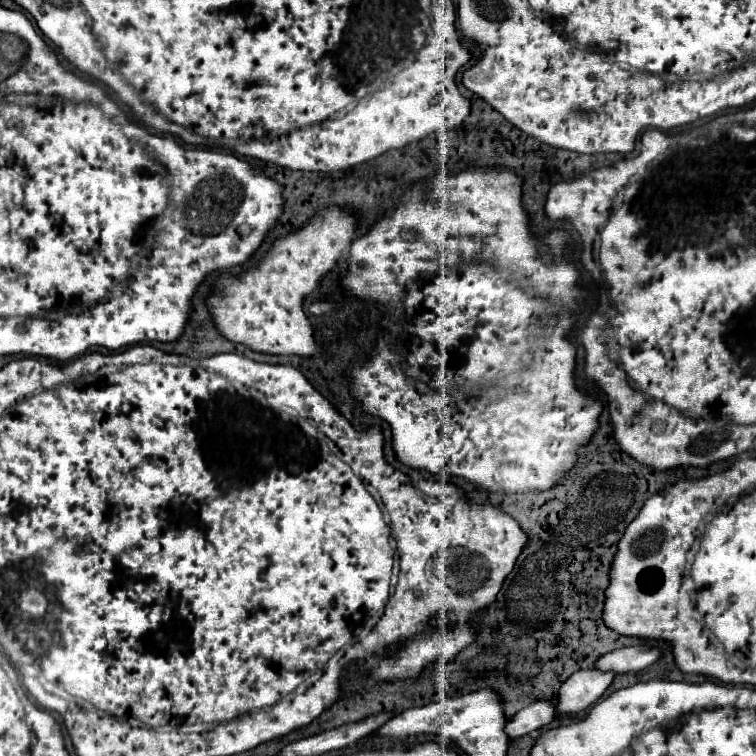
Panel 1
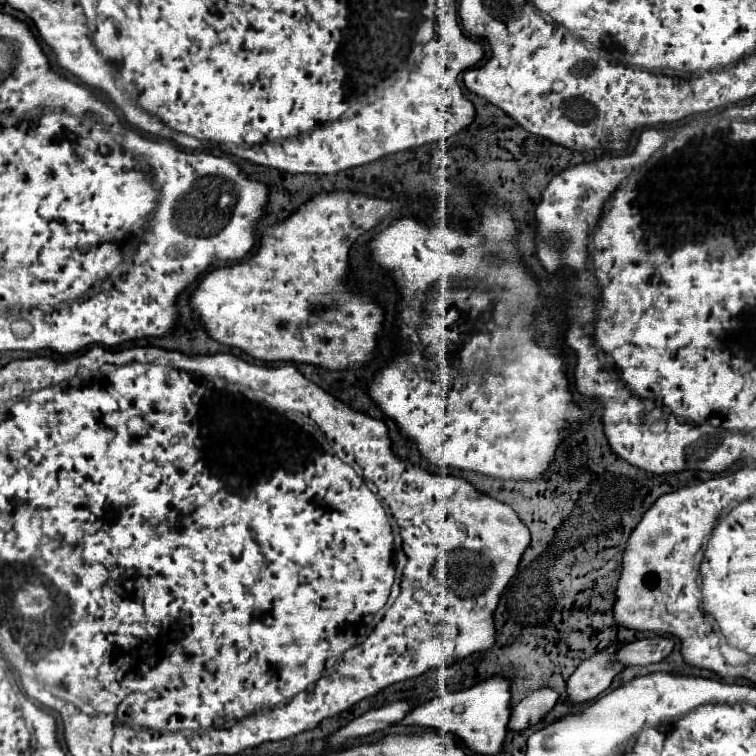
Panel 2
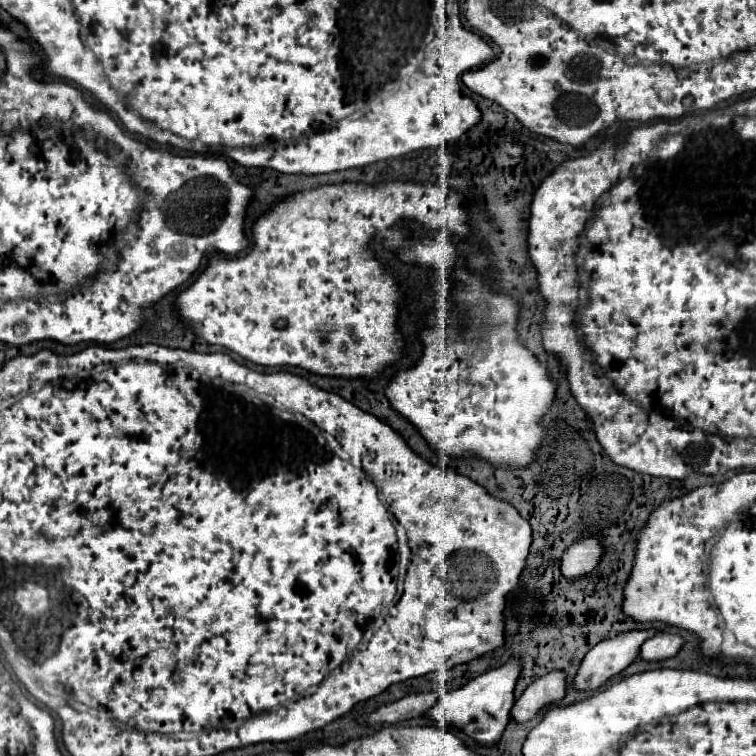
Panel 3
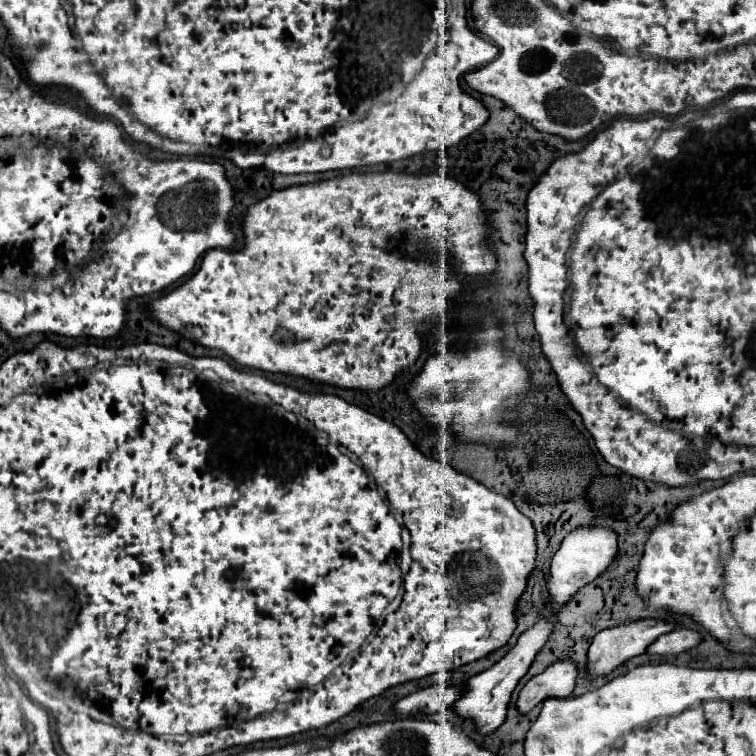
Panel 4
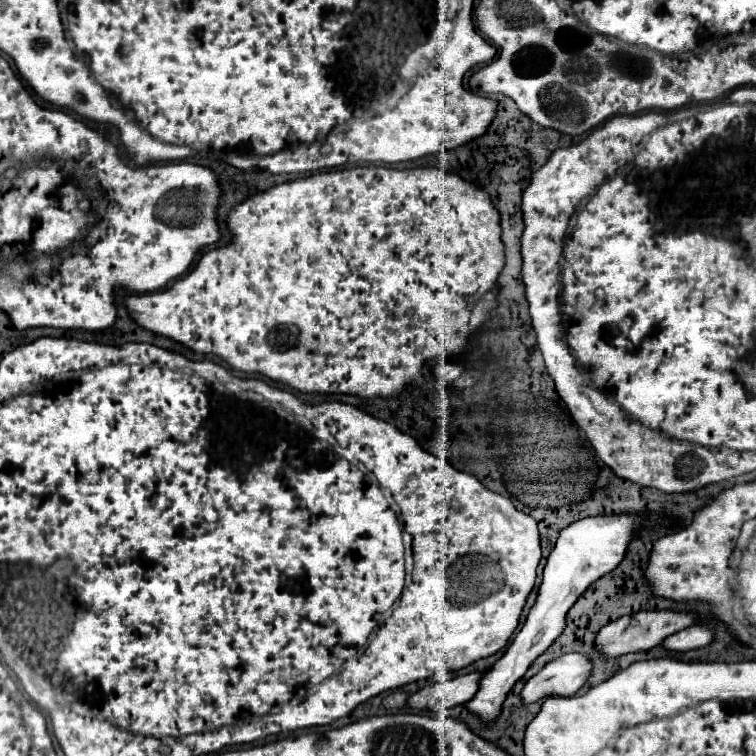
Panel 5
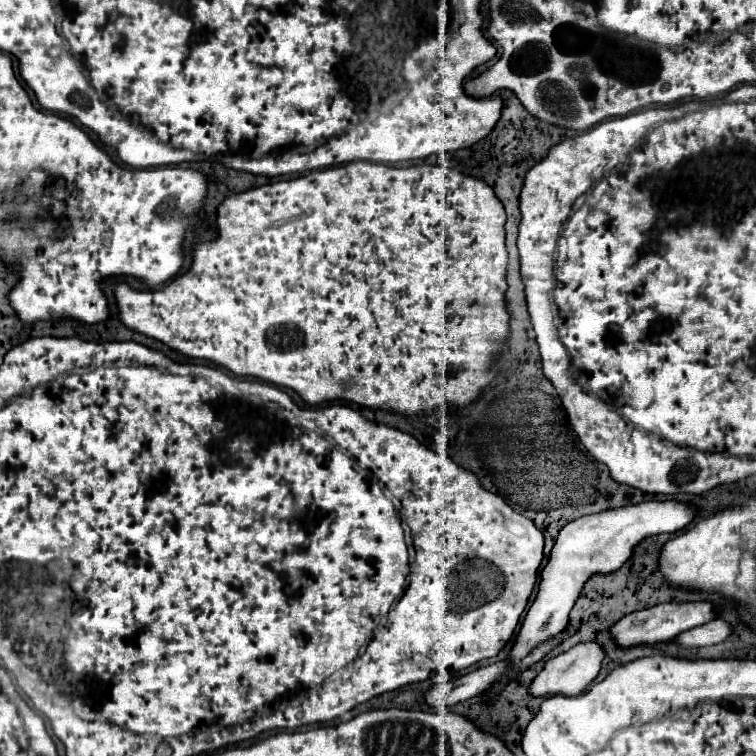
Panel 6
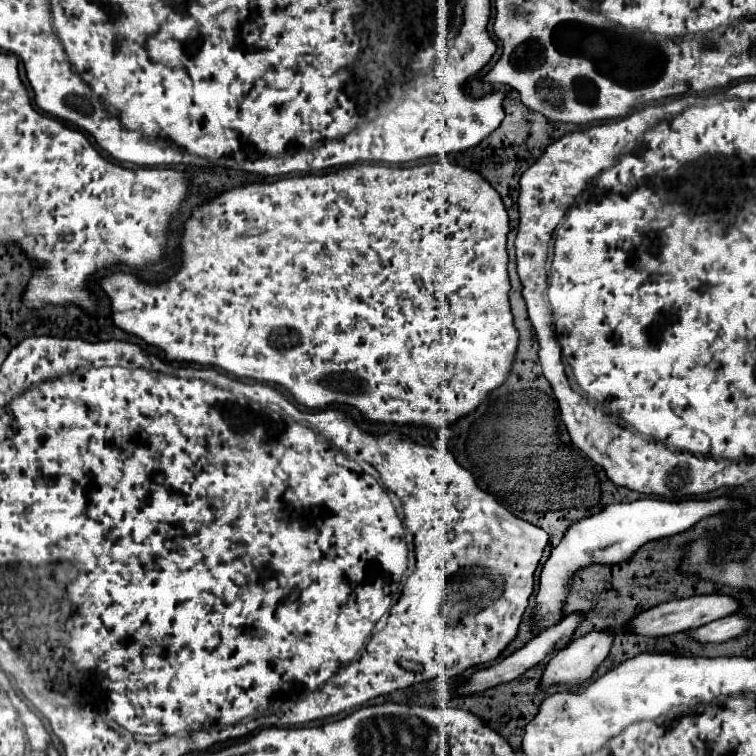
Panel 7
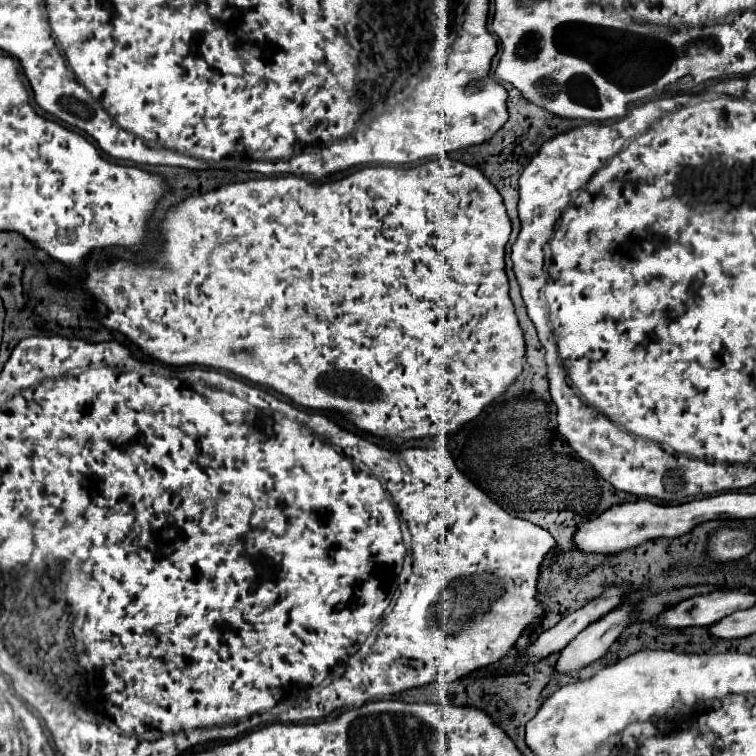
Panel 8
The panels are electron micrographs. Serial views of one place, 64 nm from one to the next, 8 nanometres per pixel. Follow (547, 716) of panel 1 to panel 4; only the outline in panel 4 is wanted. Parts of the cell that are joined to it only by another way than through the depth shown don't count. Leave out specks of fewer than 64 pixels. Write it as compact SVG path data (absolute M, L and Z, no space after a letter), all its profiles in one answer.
M564 660L564 664L552 664L540 676L534 676L522 690L516 702L520 714L528 714L536 704L544 702L546 698L568 698L576 684L576 664Z

